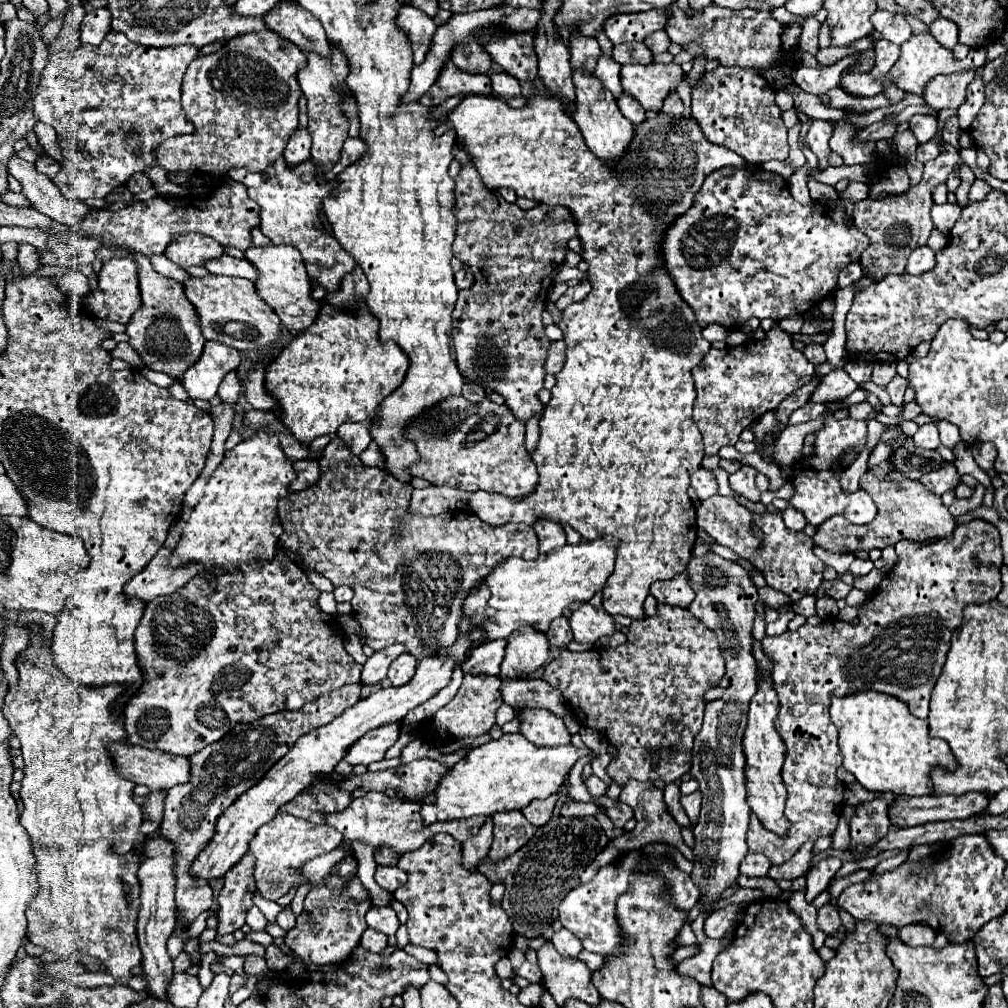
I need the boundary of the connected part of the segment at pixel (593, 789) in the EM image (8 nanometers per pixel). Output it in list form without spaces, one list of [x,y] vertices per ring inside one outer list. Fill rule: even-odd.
[[[591,775],[591,777],[587,779],[587,789],[589,789],[589,795],[591,795],[593,799],[599,799],[599,797],[605,797],[605,795],[607,795],[607,783],[601,781],[601,779],[595,777],[595,775]]]

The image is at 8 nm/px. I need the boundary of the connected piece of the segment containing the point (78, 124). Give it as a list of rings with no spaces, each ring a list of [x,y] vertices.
[[[113,30],[99,46],[81,44],[75,53],[49,53],[49,63],[41,73],[37,95],[33,99],[33,113],[41,123],[47,123],[57,131],[58,141],[69,141],[67,145],[60,145],[64,160],[59,173],[53,177],[53,183],[67,199],[85,201],[89,197],[109,195],[113,189],[125,185],[133,173],[155,167],[155,147],[159,147],[165,139],[195,131],[181,107],[181,83],[187,65],[197,57],[197,47],[141,47],[125,39],[123,33]]]

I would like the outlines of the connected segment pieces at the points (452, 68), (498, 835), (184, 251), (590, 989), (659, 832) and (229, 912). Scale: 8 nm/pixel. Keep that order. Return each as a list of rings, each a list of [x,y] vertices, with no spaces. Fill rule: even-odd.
[[[449,59],[449,63],[445,63],[445,71],[441,71],[441,79],[437,79],[429,95],[421,97],[421,103],[427,107],[435,107],[435,105],[441,105],[445,99],[459,95],[459,93],[487,95],[489,91],[491,91],[491,83],[487,75],[471,75],[467,71],[461,71]]]
[[[521,811],[497,813],[493,815],[493,825],[495,825],[495,839],[489,851],[491,863],[507,859],[535,835],[535,827],[527,823]]]
[[[177,235],[175,243],[165,249],[165,255],[179,267],[203,265],[223,253],[219,243],[213,243],[207,235]]]
[[[545,941],[541,949],[537,949],[537,965],[543,973],[543,985],[561,1007],[567,999],[579,999],[590,1006],[601,1001],[595,987],[591,985],[591,971],[579,959],[561,957],[551,941]]]
[[[629,781],[629,783],[625,783],[625,787],[623,787],[623,791],[621,791],[621,797],[619,797],[619,801],[623,801],[623,803],[627,803],[633,811],[635,811],[635,817],[637,817],[637,827],[631,831],[631,833],[627,833],[625,837],[617,837],[617,839],[613,839],[605,849],[603,849],[603,853],[595,859],[595,863],[581,875],[581,883],[585,883],[585,881],[589,881],[589,877],[593,877],[595,873],[597,873],[597,867],[599,865],[607,865],[607,863],[613,863],[617,857],[619,857],[619,853],[617,851],[633,851],[633,849],[643,849],[645,845],[649,845],[649,843],[655,843],[655,841],[661,841],[661,843],[669,843],[669,845],[673,845],[677,851],[681,851],[681,855],[685,857],[685,859],[689,859],[691,863],[695,861],[693,859],[693,851],[683,843],[683,839],[681,839],[681,827],[675,823],[675,819],[667,813],[667,807],[665,807],[665,801],[663,801],[663,789],[657,789],[653,783],[641,783],[641,781]]]
[[[247,851],[239,863],[235,863],[225,873],[225,885],[217,897],[219,909],[219,935],[233,933],[245,925],[245,915],[253,907],[253,895],[257,893],[257,885],[253,879],[253,853]]]

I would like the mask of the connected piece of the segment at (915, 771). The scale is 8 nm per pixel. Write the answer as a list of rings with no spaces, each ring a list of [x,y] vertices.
[[[863,691],[847,697],[831,699],[831,723],[839,731],[839,749],[845,757],[843,767],[855,775],[855,779],[875,793],[893,795],[933,795],[933,783],[929,773],[933,767],[945,767],[953,771],[957,759],[951,747],[929,735],[929,723],[909,713],[907,705],[891,695],[877,691]]]

